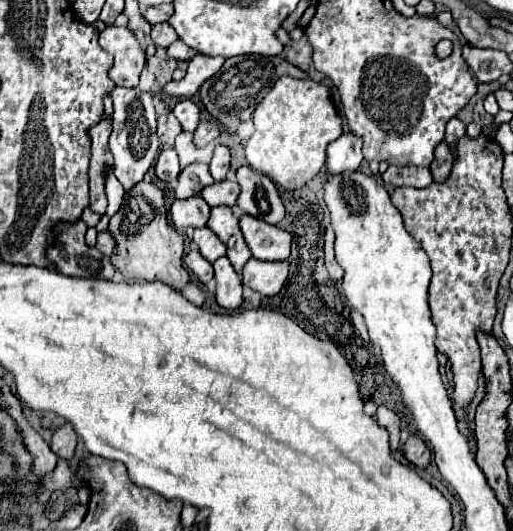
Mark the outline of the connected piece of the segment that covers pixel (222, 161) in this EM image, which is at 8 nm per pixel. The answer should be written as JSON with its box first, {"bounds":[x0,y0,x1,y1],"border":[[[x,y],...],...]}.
{"bounds":[209,145,231,181],"border":[[[217,145],[215,147],[215,153],[213,153],[213,159],[209,163],[209,169],[211,169],[211,175],[213,175],[215,181],[225,179],[227,169],[229,169],[229,161],[231,161],[229,149],[225,145]]]}

